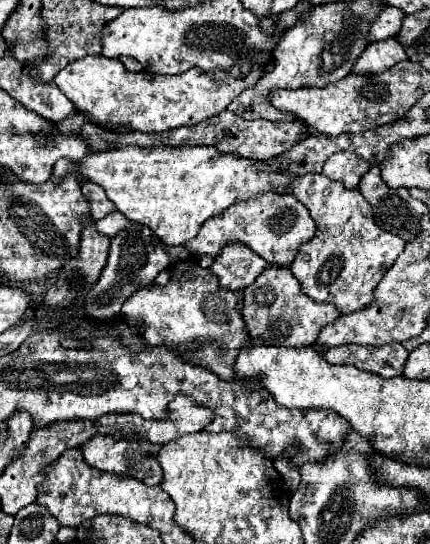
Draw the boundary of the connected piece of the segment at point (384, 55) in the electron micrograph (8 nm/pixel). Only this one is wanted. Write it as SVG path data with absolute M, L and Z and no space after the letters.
M387 38L383 42L369 44L367 50L357 58L351 72L353 74L381 74L401 60L407 60L407 54L403 54L403 46L399 46L397 38Z

